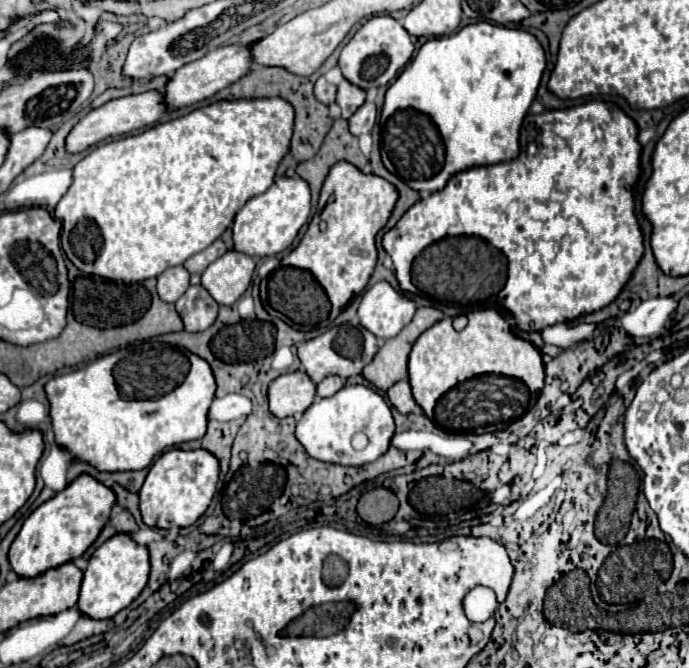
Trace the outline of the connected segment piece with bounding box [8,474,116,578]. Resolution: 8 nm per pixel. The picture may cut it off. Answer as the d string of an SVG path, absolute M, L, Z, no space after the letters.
M80 474L70 482L62 492L40 504L24 522L20 534L10 546L8 560L12 570L18 576L38 576L48 568L56 568L64 562L76 560L82 556L98 538L104 524L110 518L110 512L116 504L116 494L112 488L104 486L88 474Z

